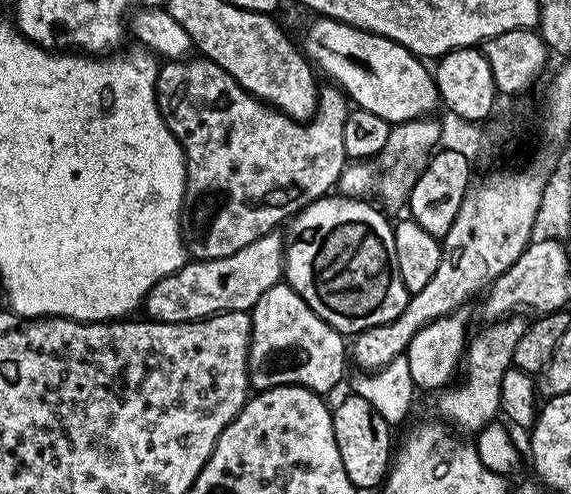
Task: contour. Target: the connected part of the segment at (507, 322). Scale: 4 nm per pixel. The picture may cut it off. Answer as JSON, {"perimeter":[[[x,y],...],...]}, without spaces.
{"perimeter":[[[512,314],[488,323],[484,332],[479,332],[476,336],[474,333],[468,339],[465,355],[461,360],[461,379],[454,386],[444,388],[436,395],[439,396],[435,400],[435,408],[439,411],[436,412],[438,419],[464,433],[478,434],[482,428],[487,427],[492,418],[500,415],[501,382],[513,366],[513,349],[517,347],[521,334],[525,334],[527,329],[528,321],[522,320],[523,318],[522,315]]]}

